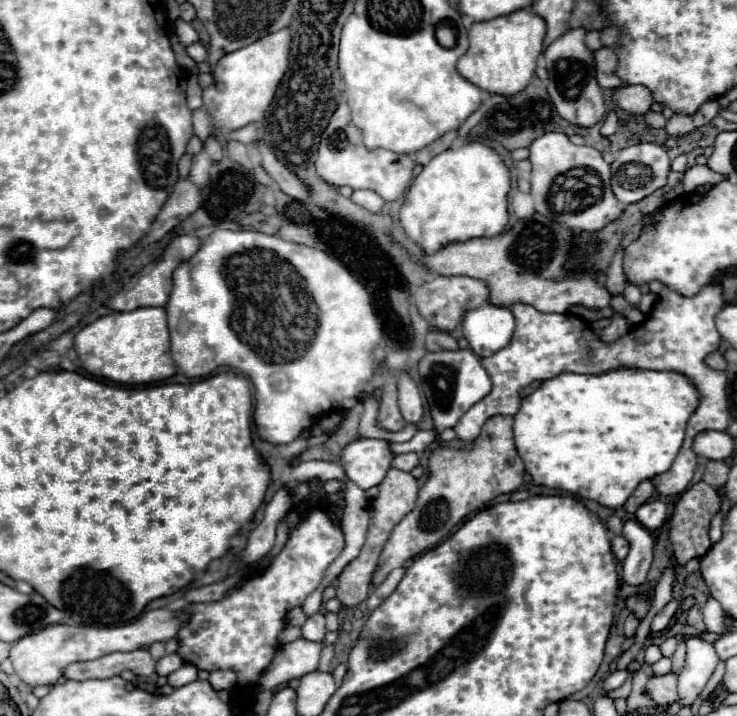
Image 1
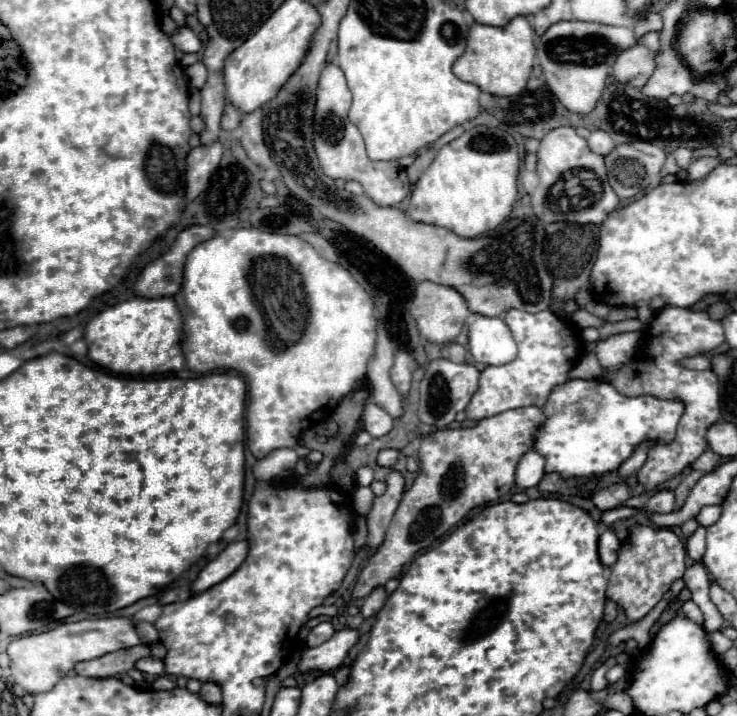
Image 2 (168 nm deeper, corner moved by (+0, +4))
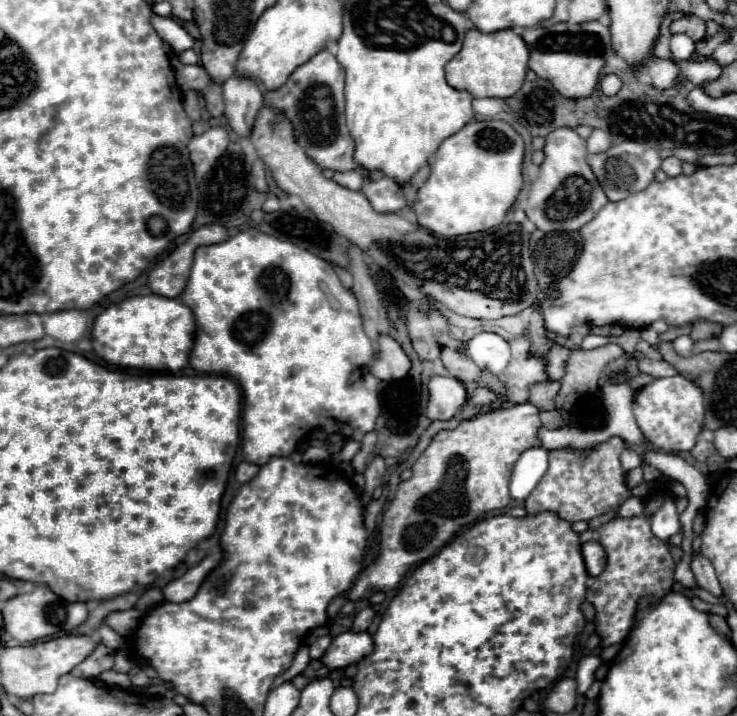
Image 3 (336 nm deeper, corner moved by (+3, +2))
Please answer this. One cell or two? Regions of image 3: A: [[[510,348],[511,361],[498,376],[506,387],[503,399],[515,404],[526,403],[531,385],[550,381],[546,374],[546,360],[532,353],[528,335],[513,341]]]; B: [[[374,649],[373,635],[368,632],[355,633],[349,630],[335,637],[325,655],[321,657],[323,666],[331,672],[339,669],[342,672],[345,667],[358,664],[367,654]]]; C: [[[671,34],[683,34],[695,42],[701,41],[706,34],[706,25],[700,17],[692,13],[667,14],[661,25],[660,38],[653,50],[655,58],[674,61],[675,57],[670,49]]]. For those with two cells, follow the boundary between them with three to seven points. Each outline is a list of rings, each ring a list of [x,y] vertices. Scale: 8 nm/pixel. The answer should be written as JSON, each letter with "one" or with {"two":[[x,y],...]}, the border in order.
{"A":"one","B":"one","C":{"two":[[683,16],[677,17],[668,25],[670,34]]}}

